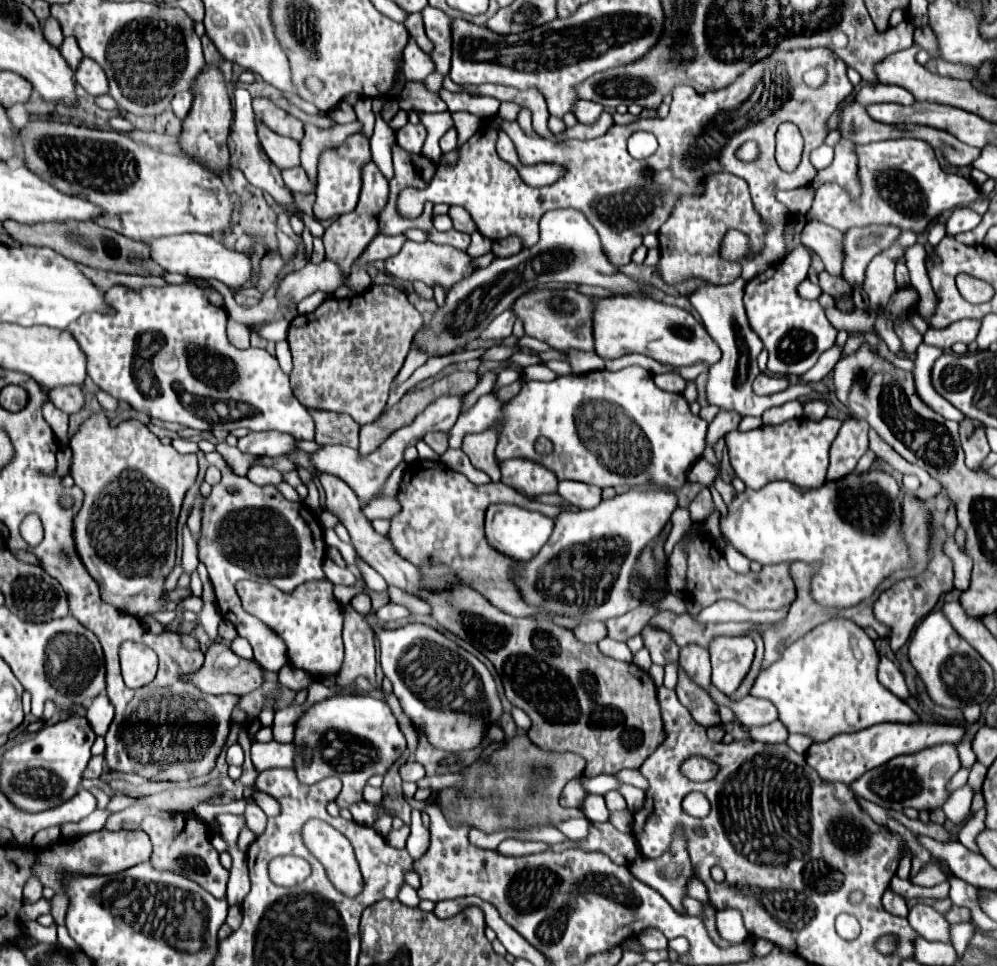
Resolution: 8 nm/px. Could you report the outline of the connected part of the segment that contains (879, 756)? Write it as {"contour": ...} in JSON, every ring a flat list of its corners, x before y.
{"contour":[[880,723,874,727,866,727,858,733,842,733,832,737,824,743,812,743,806,751,808,765,824,779,824,781,842,781,850,785,866,771,880,767,882,763,898,757,922,751,932,745,940,743,958,743,964,735,964,729,958,725,938,725,938,723,912,723,912,725,900,725,900,723]]}

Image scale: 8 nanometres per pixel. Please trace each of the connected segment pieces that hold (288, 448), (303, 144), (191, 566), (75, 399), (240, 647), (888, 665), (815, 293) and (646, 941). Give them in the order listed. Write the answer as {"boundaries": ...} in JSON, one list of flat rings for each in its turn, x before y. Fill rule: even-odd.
{"boundaries":[[[250,431,246,437,238,441,238,449,244,453,252,453,252,455,276,457,276,455,294,453,296,443,298,443,296,437,282,433,282,431,260,431,260,433]],[[360,121,346,123,346,125,334,125,330,129,320,129,314,125,306,125,304,139,300,141,300,165,306,169,306,173,312,177,312,183,316,183,316,165,318,155,326,147,334,147,344,143,344,139,352,133,358,133,362,129]],[[185,527,183,529,183,551,181,566,184,570,184,573,191,575,198,567,198,551,197,543,192,537,190,530]],[[66,385,60,389,50,389,48,397,54,403,54,407,58,407,60,411,64,411,68,415,76,413,84,405,84,395,82,395,78,385]],[[236,637,236,639,230,643,230,649,232,649,238,657,252,659,252,647,250,647,250,645,248,645,248,641,244,641,242,637]],[[882,657,882,659,880,659,878,679,880,679,880,683,882,683,888,691,892,691,892,693,894,693,896,697,900,697,902,701,906,701,906,699,910,697,910,691,908,691,906,683,904,683,904,677,902,677,900,669,898,669,888,657]],[[808,277,798,285,798,289,796,289,796,291,798,291,798,295,800,295,800,297,804,297,804,299,818,299,818,297,820,297,820,293,822,293,818,285,812,285,812,283,808,281]],[[646,929,638,940,644,949,666,949,666,937,658,929]]]}

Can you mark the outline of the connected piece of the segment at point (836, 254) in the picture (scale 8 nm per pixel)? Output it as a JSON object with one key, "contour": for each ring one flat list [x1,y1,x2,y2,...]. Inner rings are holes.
{"contour":[[816,219,808,221,802,229,802,243,808,249,812,249,822,259,826,271,836,277,840,277,840,273,842,273,840,237,842,237,842,231,832,229,830,225,824,225],[810,235,812,235,812,239,810,239]]}

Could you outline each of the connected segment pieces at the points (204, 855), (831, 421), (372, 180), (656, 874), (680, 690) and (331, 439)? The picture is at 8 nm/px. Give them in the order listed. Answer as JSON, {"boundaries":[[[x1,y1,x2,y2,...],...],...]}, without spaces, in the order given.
{"boundaries":[[[176,813,168,819,148,815,140,823,140,829,148,833,152,841,152,855,150,863,156,869,174,871,178,875,184,875,210,891,214,897,226,897,226,883,228,883,228,871,220,865,218,851,210,843,210,831,208,827,194,815,194,813]],[[824,417,821,421,796,418,780,425,762,425,752,431,730,431,724,435,730,463,736,475,750,489,760,489,770,481,786,479,804,489,816,489,826,481,828,451,842,427,840,419]],[[370,161,362,169,362,193,360,193,360,201,358,201,356,209,352,213,340,215,326,229,326,235,322,237,324,247,326,247,326,259,334,261,340,267,344,279,348,279,352,263,360,257,360,253,376,237,376,233,378,233,378,213,380,213,380,209,384,209,386,199,388,199,388,179,380,173,380,169,374,165,374,161]],[[682,833,674,839,668,853,658,859,638,855,632,861,632,867,628,865,628,869,636,879,656,889,676,911,684,913,682,897,686,895,686,881,694,877,694,869,688,861,688,851]],[[678,665,678,685,676,685,676,695,680,697,680,703,690,711,690,715,704,727,720,725,720,715,718,715,718,705,710,701,710,695,704,693,700,685,696,685,686,671]],[[308,409,308,413,314,419,316,425,316,437,314,441,320,445,346,445,356,449,358,447,358,433,360,425,344,413,332,413,332,411,320,411,320,409]]]}

